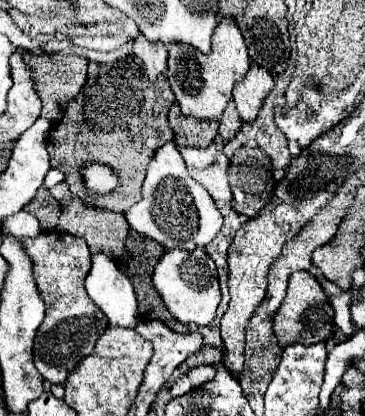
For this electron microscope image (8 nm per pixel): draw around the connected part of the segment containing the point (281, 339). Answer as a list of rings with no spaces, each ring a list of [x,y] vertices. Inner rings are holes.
[[[294,271],[290,275],[286,299],[282,301],[278,313],[274,315],[274,333],[278,337],[278,343],[282,347],[292,345],[292,343],[314,345],[320,341],[328,341],[332,331],[334,331],[334,309],[322,285],[308,271]]]

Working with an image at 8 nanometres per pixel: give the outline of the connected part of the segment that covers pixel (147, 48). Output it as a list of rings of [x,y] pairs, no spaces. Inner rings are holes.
[[[138,35],[134,39],[134,55],[142,61],[142,67],[146,69],[146,75],[150,77],[150,81],[154,83],[158,79],[158,75],[162,75],[166,71],[166,47],[158,45],[152,47],[142,35]]]

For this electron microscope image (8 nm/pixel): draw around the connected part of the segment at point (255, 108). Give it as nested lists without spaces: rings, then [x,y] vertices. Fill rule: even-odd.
[[[252,65],[244,81],[236,83],[234,87],[234,103],[242,121],[252,123],[258,117],[258,111],[262,109],[264,99],[270,95],[272,89],[274,89],[272,75],[266,69]]]

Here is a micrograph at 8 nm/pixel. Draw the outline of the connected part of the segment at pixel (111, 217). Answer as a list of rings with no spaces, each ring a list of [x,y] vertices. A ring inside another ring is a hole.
[[[64,181],[60,185],[56,185],[56,187],[52,187],[50,195],[62,205],[62,215],[60,215],[60,221],[58,221],[58,229],[62,233],[70,233],[74,237],[84,239],[92,253],[100,251],[100,253],[104,253],[104,255],[108,255],[112,259],[122,257],[122,253],[124,253],[124,239],[126,239],[126,233],[128,233],[128,223],[126,223],[122,213],[102,211],[98,207],[92,207],[92,205],[84,203],[80,197],[76,197],[68,189],[68,185]]]

